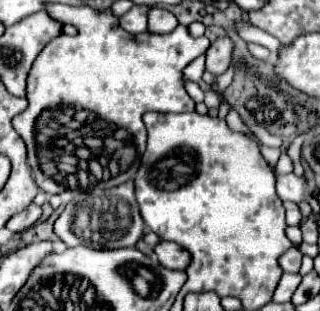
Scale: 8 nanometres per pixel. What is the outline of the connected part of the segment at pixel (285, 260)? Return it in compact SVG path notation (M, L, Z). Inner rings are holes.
M293 245L291 249L287 249L281 259L279 259L279 265L283 267L283 271L287 273L297 273L299 271L299 265L301 265L301 259L303 259L303 253L299 249L299 245Z

